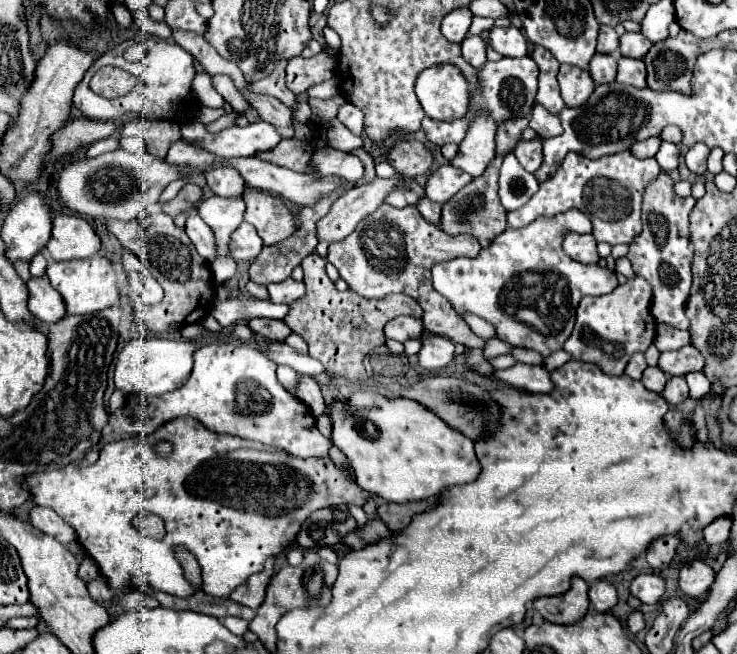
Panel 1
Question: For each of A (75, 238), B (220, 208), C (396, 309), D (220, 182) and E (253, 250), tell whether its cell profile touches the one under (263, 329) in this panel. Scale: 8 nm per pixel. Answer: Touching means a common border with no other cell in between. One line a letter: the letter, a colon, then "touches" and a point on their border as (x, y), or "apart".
A: apart
B: apart
C: touches (287, 325)
D: apart
E: apart

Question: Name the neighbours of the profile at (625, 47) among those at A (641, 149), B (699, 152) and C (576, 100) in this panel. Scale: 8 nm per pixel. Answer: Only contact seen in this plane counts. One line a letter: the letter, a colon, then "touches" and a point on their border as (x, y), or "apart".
A: apart
B: apart
C: apart

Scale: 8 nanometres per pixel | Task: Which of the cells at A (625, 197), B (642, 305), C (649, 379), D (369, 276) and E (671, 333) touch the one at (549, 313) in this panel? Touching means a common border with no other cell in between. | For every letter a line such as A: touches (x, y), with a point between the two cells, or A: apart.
A: touches (554, 215)
B: touches (577, 307)
C: apart
D: touches (436, 289)
E: apart

